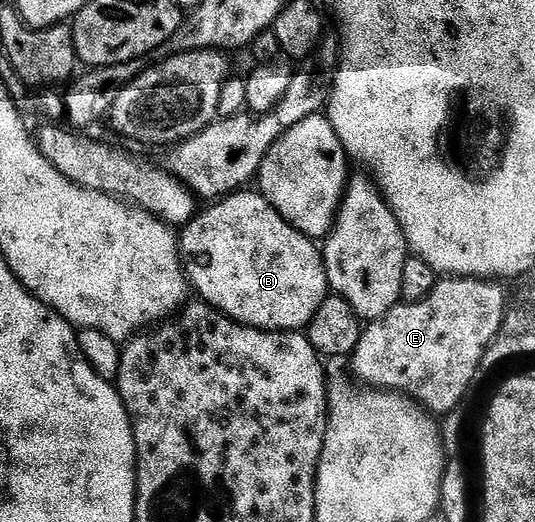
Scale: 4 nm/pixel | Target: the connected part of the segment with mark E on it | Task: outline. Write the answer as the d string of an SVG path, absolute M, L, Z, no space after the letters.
M444 277L426 297L413 303L401 301L390 313L371 320L361 330L360 340L350 356L351 374L361 384L377 389L398 391L412 396L433 416L444 417L457 410L460 398L468 391L476 370L481 370L486 349L496 339L504 320L506 295L499 282L487 279L461 279Z

